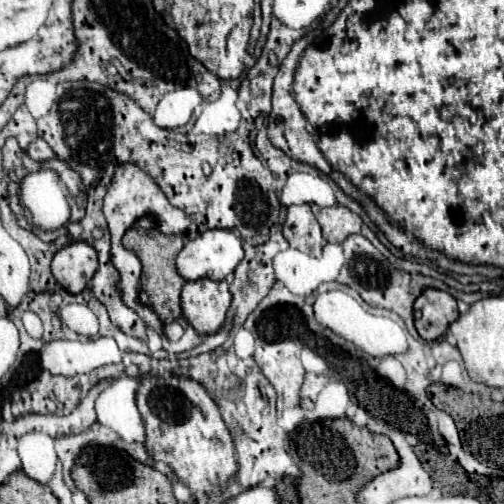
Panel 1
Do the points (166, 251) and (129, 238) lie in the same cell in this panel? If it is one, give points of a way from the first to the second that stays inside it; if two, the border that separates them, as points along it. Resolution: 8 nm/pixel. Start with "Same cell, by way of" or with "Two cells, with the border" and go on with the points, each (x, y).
Same cell, by way of (148, 248)

